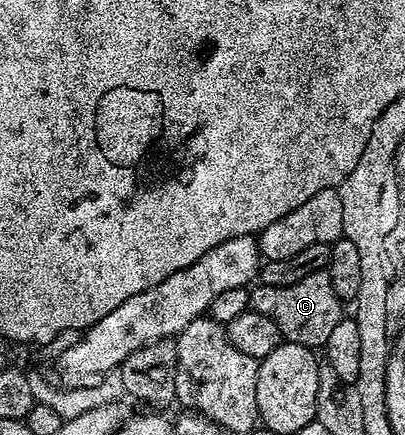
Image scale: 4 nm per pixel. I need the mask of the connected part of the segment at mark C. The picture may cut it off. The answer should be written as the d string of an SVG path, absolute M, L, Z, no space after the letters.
M325 271L307 275L307 279L291 283L291 287L254 284L249 289L249 307L259 315L267 315L285 341L299 343L314 351L320 350L327 343L335 323L339 323L343 316L343 302L335 295L335 287L331 287L331 279Z

